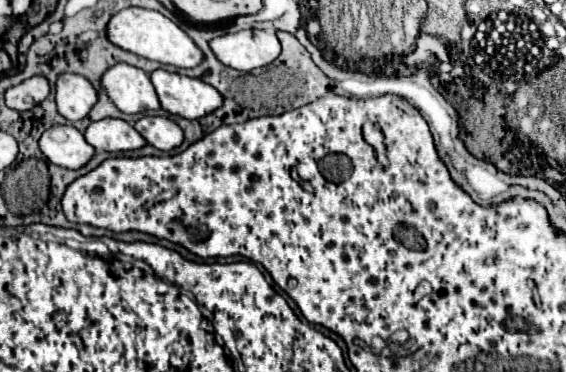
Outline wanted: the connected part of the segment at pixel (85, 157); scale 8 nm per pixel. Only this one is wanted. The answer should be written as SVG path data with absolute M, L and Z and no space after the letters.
M52 126L40 138L42 154L56 166L80 170L94 156L94 148L74 126Z

